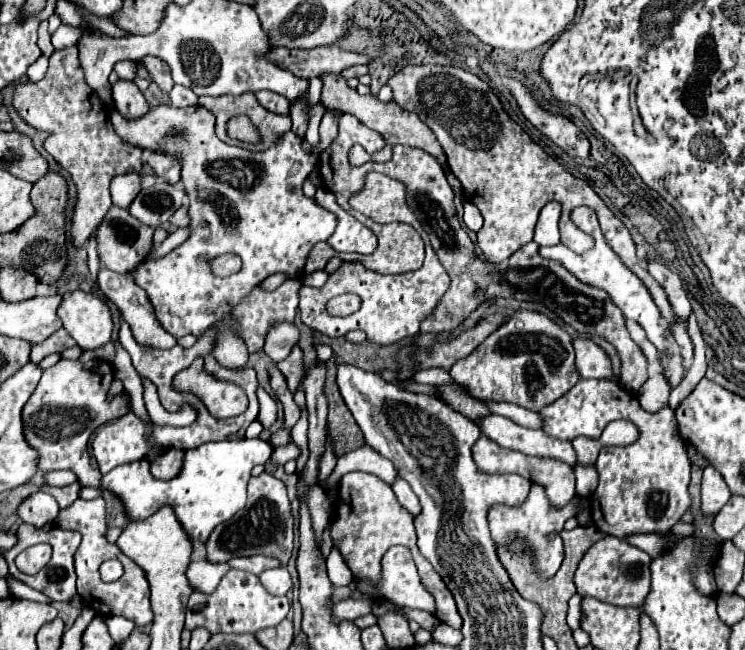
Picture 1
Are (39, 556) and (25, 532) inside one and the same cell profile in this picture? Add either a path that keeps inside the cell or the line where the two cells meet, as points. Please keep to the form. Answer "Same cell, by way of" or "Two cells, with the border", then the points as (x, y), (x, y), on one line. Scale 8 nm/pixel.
Two cells, with the border (33, 575), (37, 575), (39, 571), (42, 571), (49, 564), (52, 547), (44, 543), (33, 545), (25, 549), (17, 557)

